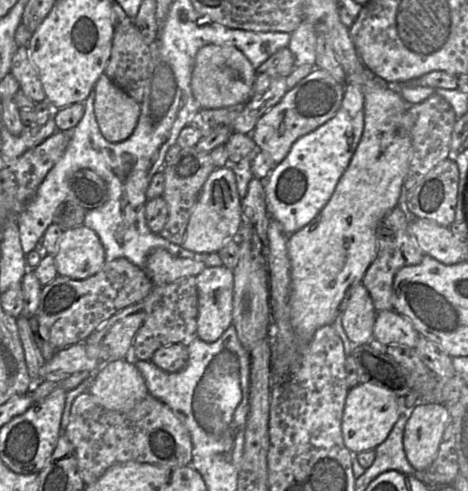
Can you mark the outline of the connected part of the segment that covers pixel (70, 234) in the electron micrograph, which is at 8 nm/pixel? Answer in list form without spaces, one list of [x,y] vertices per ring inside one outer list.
[[[83,225],[64,230],[54,259],[58,275],[74,280],[95,275],[106,262],[98,235]]]

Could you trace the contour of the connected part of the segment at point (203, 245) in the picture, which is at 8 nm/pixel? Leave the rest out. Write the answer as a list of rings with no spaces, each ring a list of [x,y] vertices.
[[[230,166],[216,168],[207,178],[193,208],[182,247],[194,253],[218,252],[242,226],[242,199]]]

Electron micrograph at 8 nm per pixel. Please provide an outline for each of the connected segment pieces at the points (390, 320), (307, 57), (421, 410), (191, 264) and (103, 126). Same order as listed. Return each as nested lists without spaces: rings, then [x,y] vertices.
[[[395,311],[378,312],[373,337],[385,346],[405,345],[415,349],[420,336],[411,322]]]
[[[305,20],[290,33],[288,48],[294,58],[294,67],[315,65],[316,39],[317,33],[313,25]]]
[[[423,404],[412,409],[404,429],[403,448],[416,471],[428,469],[435,460],[449,418],[441,404]]]
[[[156,248],[148,255],[145,271],[154,286],[161,286],[186,276],[196,277],[206,267],[203,262],[174,256],[163,248]]]
[[[103,73],[94,86],[94,112],[103,137],[111,143],[126,140],[134,131],[140,104]]]

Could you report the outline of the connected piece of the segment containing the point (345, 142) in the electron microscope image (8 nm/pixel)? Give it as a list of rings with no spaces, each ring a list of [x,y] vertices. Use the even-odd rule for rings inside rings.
[[[346,82],[342,103],[341,103],[339,110],[336,112],[336,114],[331,119],[329,119],[327,122],[322,124],[317,129],[315,129],[314,131],[296,140],[296,142],[294,142],[294,144],[292,145],[288,155],[285,157],[285,159],[281,163],[279,163],[278,165],[274,167],[274,169],[271,171],[270,175],[268,176],[266,180],[265,190],[266,190],[266,199],[267,199],[267,211],[272,218],[275,218],[282,224],[283,229],[287,234],[294,234],[295,232],[305,227],[319,214],[319,212],[328,203],[328,201],[330,200],[331,196],[334,193],[334,190],[341,176],[343,175],[344,171],[346,170],[346,168],[348,167],[352,159],[352,156],[362,137],[363,129],[364,129],[364,96],[363,96],[361,87],[360,85]]]

